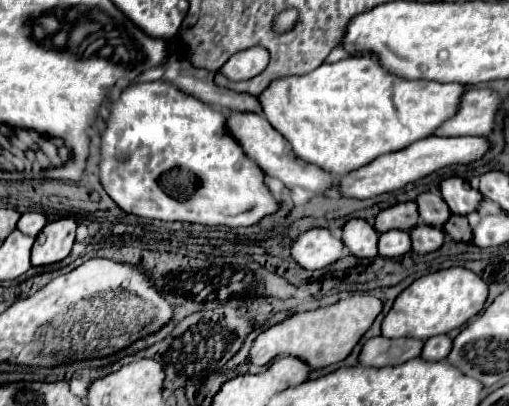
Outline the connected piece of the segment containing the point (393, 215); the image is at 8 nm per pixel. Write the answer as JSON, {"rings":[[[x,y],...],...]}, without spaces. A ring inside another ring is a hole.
{"rings":[[[400,202],[396,206],[390,206],[382,210],[376,216],[376,232],[386,232],[386,230],[412,230],[418,224],[418,206],[416,202]]]}

